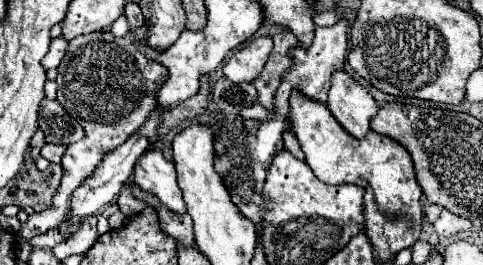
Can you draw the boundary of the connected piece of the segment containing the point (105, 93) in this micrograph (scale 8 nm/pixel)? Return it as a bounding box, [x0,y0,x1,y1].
[20,27,168,239]

